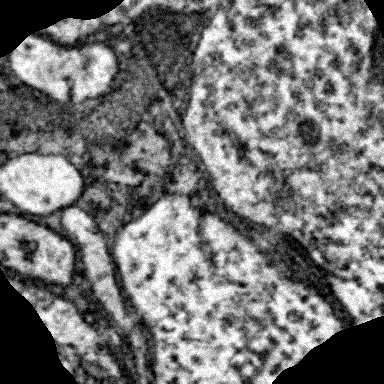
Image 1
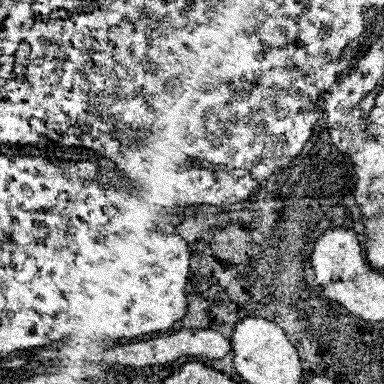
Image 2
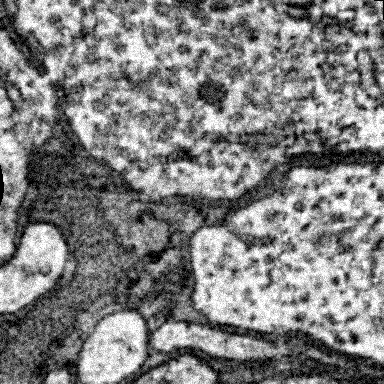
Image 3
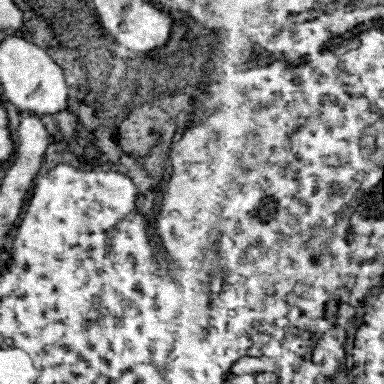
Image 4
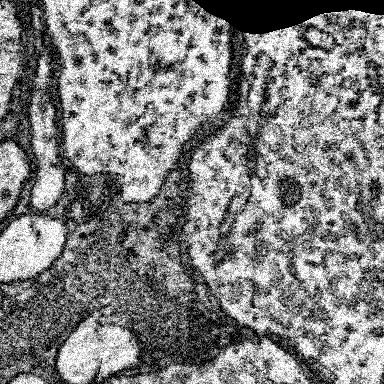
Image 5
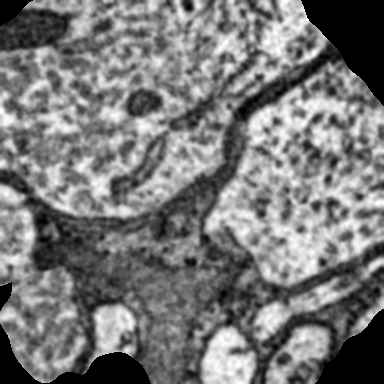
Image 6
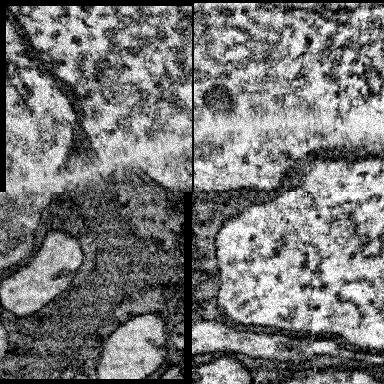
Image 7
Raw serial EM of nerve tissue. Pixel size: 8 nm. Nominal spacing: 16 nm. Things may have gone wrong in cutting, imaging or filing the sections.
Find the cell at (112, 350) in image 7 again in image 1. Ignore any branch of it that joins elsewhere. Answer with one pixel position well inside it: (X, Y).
(41, 185)

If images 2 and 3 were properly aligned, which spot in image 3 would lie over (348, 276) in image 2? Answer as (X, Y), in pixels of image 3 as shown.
(32, 268)

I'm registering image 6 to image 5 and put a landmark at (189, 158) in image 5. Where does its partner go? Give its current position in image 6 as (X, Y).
(219, 174)

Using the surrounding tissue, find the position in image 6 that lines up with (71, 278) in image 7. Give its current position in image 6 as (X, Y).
(135, 339)

